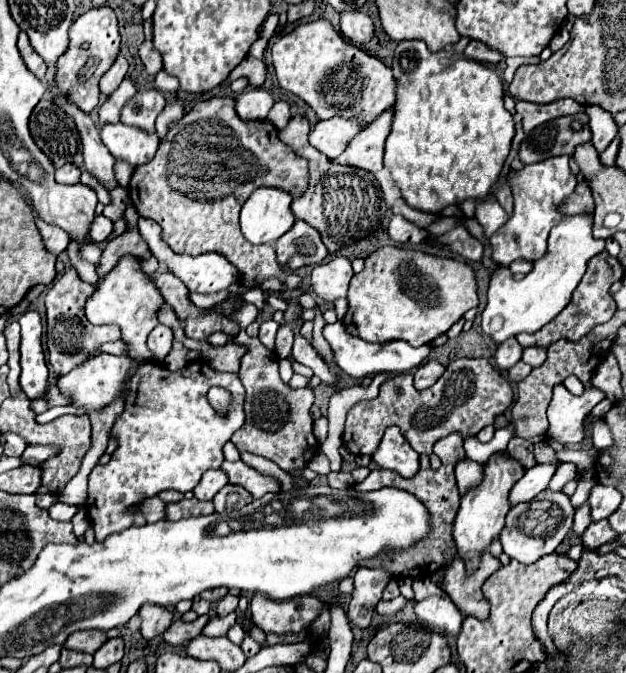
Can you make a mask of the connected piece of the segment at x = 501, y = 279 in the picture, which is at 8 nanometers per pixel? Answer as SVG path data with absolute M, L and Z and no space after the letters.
M566 216L558 226L552 228L546 254L534 262L532 272L528 272L522 280L514 280L510 268L498 266L492 272L488 304L482 312L482 332L488 334L496 344L502 344L506 338L518 336L522 332L538 332L560 310L566 308L574 288L586 272L586 262L604 248L606 240L596 240L592 236L592 216Z

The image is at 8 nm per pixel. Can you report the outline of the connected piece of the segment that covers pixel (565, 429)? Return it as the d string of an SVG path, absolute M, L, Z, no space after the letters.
M564 384L554 386L554 396L552 402L548 406L548 432L546 438L558 442L558 444L576 444L578 438L584 438L584 418L586 414L600 402L604 400L604 392L594 388L594 392L584 392L582 396L574 396L572 392L568 392L568 388Z

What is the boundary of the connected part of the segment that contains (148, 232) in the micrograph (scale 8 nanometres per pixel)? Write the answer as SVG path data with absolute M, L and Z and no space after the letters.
M140 218L138 222L140 226L140 234L142 238L146 240L146 244L150 246L152 254L160 260L160 264L164 264L172 274L176 274L186 286L190 292L198 292L198 294L214 294L214 292L222 292L226 290L228 286L232 286L234 282L238 282L238 270L234 266L230 266L230 262L222 256L222 254L216 254L216 252L208 252L208 254L200 254L196 258L192 256L178 256L170 250L170 246L166 246L166 240L162 238L162 228L154 222L154 220L148 220L148 218Z

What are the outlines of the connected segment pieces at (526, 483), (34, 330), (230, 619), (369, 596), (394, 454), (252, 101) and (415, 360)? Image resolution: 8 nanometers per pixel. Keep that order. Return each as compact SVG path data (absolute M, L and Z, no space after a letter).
M536 464L534 468L526 470L526 474L514 484L514 488L510 492L510 506L528 502L536 494L540 494L548 486L554 470L556 470L554 464Z
M27 311L20 319L20 386L30 400L46 398L48 368L42 352L42 319L38 312Z
M228 614L224 618L220 618L220 616L210 618L210 622L204 626L202 634L204 636L210 636L210 638L214 638L214 636L226 636L226 632L230 630L230 626L234 622L236 622L236 614Z
M370 568L356 570L352 602L346 612L346 618L352 628L364 630L370 626L374 608L376 608L378 600L382 598L382 590L390 578L392 576L384 570L370 570Z
M390 426L380 440L372 460L386 470L398 472L404 478L412 478L418 472L418 452L412 450L408 440L402 436L398 426Z
M248 88L236 96L236 112L242 120L266 120L274 106L274 98L264 88Z
M340 320L334 322L334 324L326 324L322 334L334 350L334 360L336 360L338 368L344 370L352 378L366 378L368 374L380 374L380 372L392 372L392 374L410 372L410 370L418 368L434 352L432 344L424 344L424 346L414 348L408 342L402 342L402 340L394 340L394 342L386 342L386 344L362 342L362 338L356 338L356 336L348 334Z

